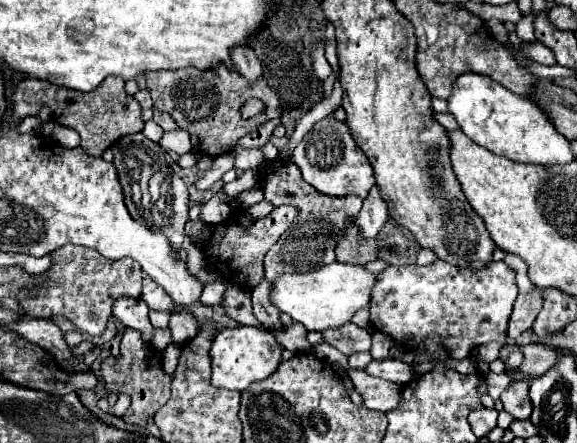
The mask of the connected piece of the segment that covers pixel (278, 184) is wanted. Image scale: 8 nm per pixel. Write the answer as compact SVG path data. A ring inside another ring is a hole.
M266 161L264 163L264 171L262 171L262 179L260 179L260 187L264 191L264 199L270 201L274 207L290 203L296 205L300 209L298 219L290 225L290 229L278 239L278 243L274 247L270 247L270 251L264 257L264 275L266 279L272 283L276 281L276 277L284 275L284 273L294 273L294 271L312 271L318 269L322 265L334 263L334 247L340 239L340 235L344 233L344 221L346 217L358 215L360 207L362 207L362 199L360 197L328 197L320 191L316 191L312 185L308 185L302 179L300 169L294 163L284 163L284 161Z

